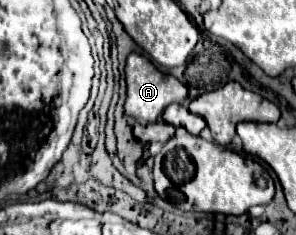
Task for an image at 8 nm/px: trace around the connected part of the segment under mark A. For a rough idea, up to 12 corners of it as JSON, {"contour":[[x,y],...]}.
{"contour":[[146,56],[126,60],[124,112],[140,124],[184,102],[188,88]]}

